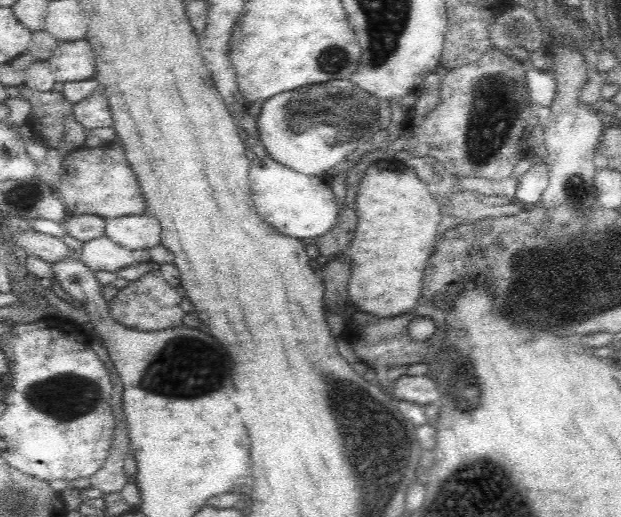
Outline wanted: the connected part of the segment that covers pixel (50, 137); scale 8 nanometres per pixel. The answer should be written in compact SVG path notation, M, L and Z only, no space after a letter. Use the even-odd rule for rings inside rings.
M24 83L18 86L20 97L31 104L31 115L27 119L31 125L33 136L36 137L45 147L58 149L61 141L63 141L63 131L65 131L65 121L72 114L73 104L65 98L63 92L37 91L29 88Z

